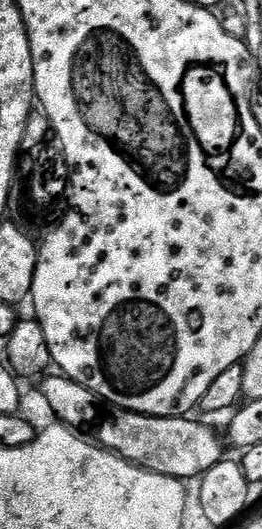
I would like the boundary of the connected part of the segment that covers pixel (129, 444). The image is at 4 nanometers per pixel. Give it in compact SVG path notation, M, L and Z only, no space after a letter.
M59 372L44 377L42 382L41 392L49 400L56 419L62 425L90 436L103 449L112 450L126 462L143 470L180 480L198 480L205 472L209 472L209 468L213 468L213 464L224 461L225 442L220 431L218 434L213 427L198 422L195 416L158 418L138 414L113 404L97 392L85 388L85 384L77 384Z

